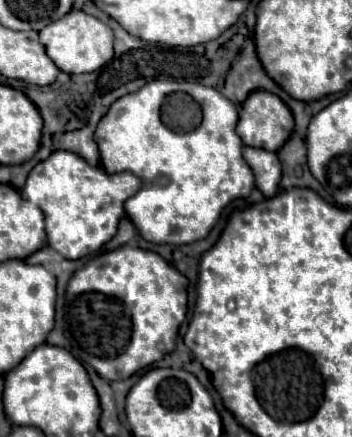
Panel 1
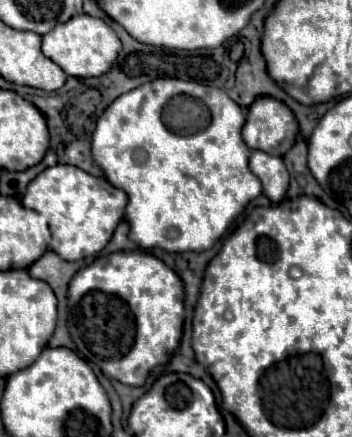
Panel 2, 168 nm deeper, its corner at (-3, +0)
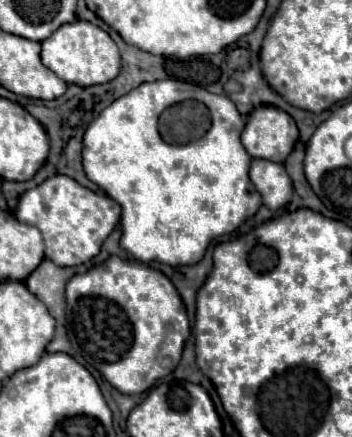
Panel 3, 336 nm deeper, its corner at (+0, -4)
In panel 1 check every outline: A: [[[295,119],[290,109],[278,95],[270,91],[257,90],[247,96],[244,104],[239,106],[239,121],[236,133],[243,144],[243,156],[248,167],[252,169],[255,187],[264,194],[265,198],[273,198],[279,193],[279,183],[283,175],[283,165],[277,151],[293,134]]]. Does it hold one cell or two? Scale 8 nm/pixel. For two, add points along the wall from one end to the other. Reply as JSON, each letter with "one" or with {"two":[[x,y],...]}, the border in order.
{"A":{"two":[[243,146],[255,146],[276,152]]}}

